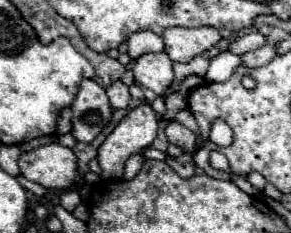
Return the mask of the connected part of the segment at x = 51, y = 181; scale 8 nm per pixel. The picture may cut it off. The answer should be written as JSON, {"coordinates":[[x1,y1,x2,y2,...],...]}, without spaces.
{"coordinates":[[47,144,19,158,21,174,45,188,67,190,77,178,77,156,61,144]]}

